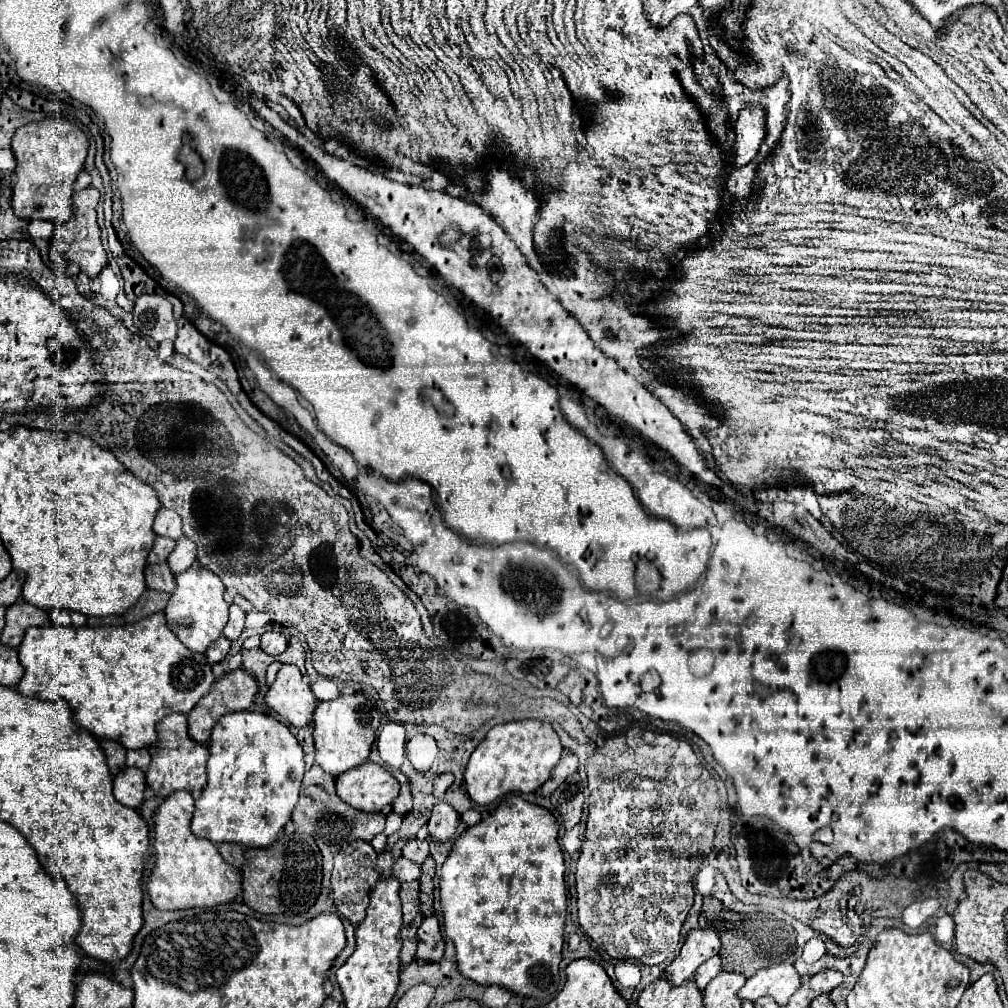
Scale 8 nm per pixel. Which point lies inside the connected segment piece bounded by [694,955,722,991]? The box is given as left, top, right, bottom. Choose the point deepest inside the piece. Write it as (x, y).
(709, 970)

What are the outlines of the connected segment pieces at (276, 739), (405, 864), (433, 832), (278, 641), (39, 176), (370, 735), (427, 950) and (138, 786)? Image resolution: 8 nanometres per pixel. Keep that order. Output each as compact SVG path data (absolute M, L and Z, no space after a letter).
M240 711L224 715L212 729L208 757L208 785L196 799L196 811L192 817L192 831L198 837L212 839L212 843L236 843L244 847L268 847L274 843L280 829L290 821L290 815L298 803L304 775L302 747L290 729L264 713Z
M400 857L396 863L394 863L394 871L392 875L398 879L398 881L414 881L414 879L420 879L420 865Z
M438 803L438 805L434 805L432 817L430 817L430 821L428 821L430 837L432 837L436 843L448 841L448 839L456 833L458 823L460 823L460 815L458 815L448 803Z
M272 631L272 633L264 633L262 635L260 649L264 653L268 653L268 655L280 655L280 653L286 651L286 647L288 647L288 641L286 641L286 637L282 633L274 633Z
M66 119L28 123L14 133L12 151L16 157L16 183L12 187L14 213L26 221L68 221L72 217L72 183L84 169L84 159L88 153L88 137L84 131Z
M362 693L338 695L332 701L318 703L314 711L314 743L316 743L316 763L330 775L340 775L368 761L376 731L380 727L380 713L374 703Z
M436 915L422 921L418 929L418 951L416 957L424 961L440 961L444 955L444 937L440 933L440 923Z
M126 767L124 771L120 771L114 779L114 797L130 807L130 809L138 809L144 801L144 773L136 767Z

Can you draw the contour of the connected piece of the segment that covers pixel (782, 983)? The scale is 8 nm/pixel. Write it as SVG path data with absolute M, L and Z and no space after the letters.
M772 965L760 969L756 975L746 979L744 987L738 991L738 997L744 1001L756 1001L762 995L770 995L780 1007L796 993L800 987L800 975L794 965Z

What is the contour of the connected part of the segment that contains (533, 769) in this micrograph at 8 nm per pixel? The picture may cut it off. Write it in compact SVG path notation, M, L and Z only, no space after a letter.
M524 719L496 725L470 755L464 771L466 791L478 805L490 805L496 797L508 793L532 793L550 777L552 769L560 761L560 753L560 739L546 721Z

